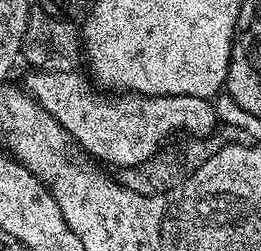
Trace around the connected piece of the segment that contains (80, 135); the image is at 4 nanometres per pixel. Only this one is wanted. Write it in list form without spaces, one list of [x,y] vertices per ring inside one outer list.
[[[31,70],[28,73],[25,91],[41,107],[49,110],[53,118],[57,118],[57,122],[88,157],[104,165],[112,164],[116,170],[144,164],[160,151],[159,143],[174,132],[188,132],[191,136],[199,136],[195,138],[207,138],[219,124],[215,105],[205,96],[140,96],[133,92],[108,94],[96,87],[86,75],[83,77],[79,70]]]

